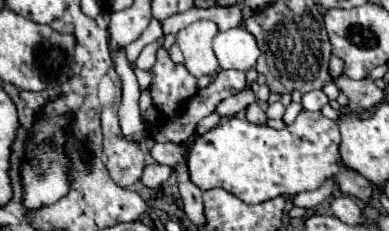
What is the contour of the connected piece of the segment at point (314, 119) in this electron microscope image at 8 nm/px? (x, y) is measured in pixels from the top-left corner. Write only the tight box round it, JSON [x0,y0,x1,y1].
[187,110,373,204]

